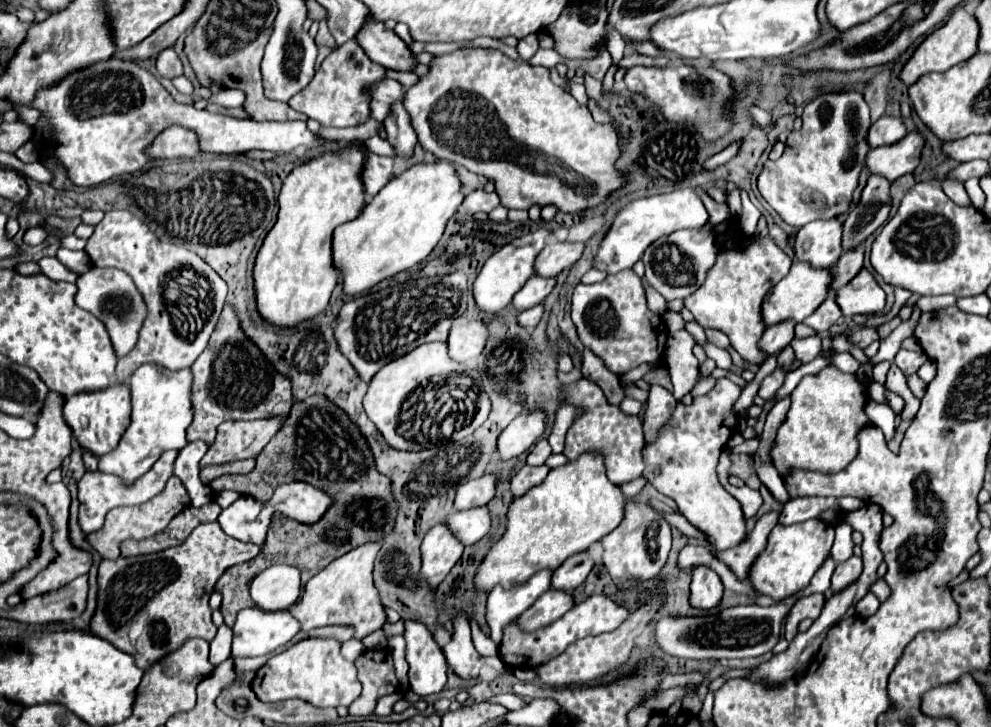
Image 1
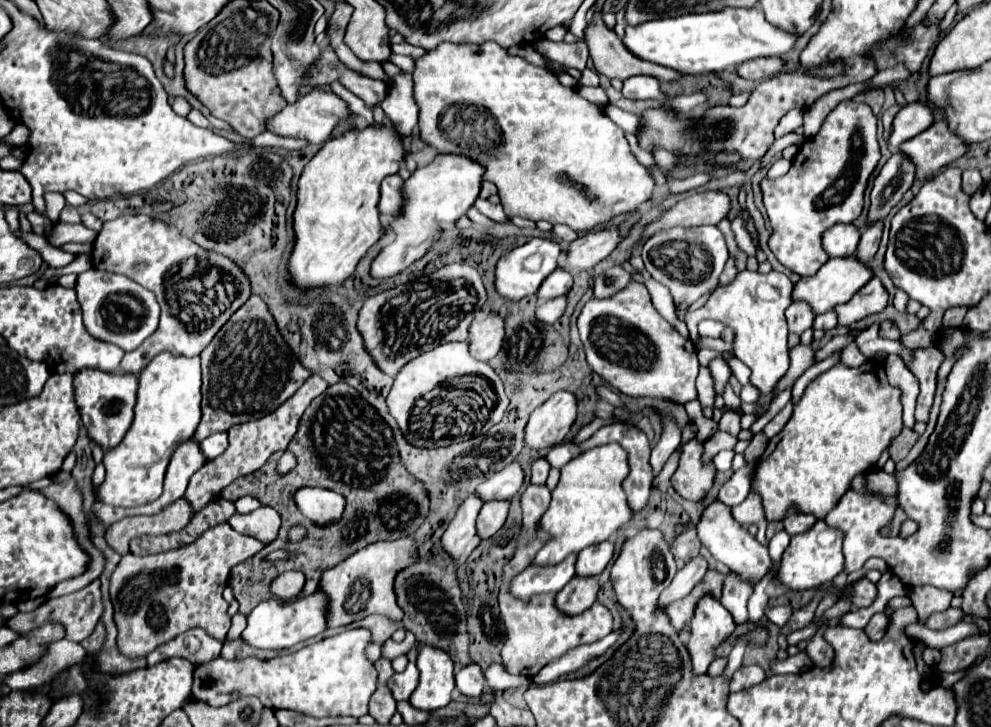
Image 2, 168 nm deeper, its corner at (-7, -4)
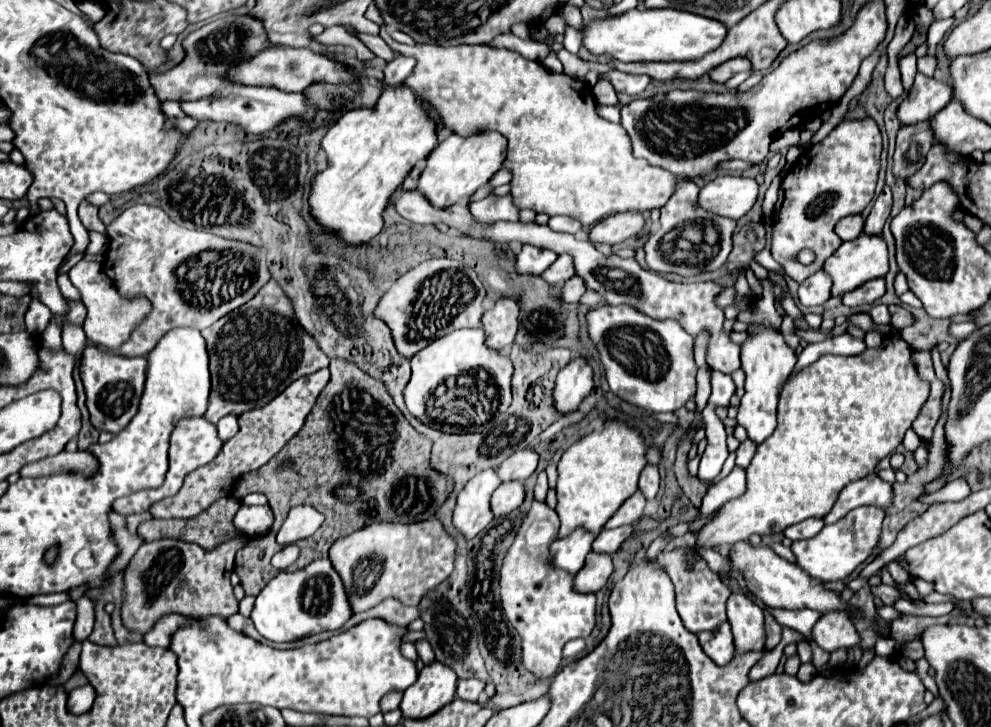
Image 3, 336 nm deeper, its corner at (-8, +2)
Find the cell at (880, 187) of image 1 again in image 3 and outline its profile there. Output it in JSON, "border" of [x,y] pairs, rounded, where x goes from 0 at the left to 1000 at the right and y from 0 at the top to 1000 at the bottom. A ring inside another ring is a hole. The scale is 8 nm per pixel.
{"border":[[[926,168],[922,173],[908,176],[904,187],[904,206],[900,226],[902,245],[916,248],[920,239],[924,239],[924,234],[930,231],[940,198],[942,187],[938,179],[938,168]]]}

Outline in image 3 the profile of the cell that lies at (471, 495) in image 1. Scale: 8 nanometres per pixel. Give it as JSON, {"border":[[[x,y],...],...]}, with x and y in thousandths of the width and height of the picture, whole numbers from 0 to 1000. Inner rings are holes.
{"border":[[[525,619],[519,622],[513,633],[509,633],[501,652],[505,655],[505,663],[517,663],[517,660],[525,660],[529,663],[543,641],[543,624],[539,619]]]}

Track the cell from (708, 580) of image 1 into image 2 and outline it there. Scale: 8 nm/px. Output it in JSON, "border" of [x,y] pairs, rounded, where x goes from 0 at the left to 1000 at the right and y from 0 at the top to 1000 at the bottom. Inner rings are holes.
{"border":[[[709,823],[701,850],[697,853],[697,880],[693,886],[701,927],[711,927],[715,913],[724,905],[721,894],[740,872],[742,856],[728,828]]]}

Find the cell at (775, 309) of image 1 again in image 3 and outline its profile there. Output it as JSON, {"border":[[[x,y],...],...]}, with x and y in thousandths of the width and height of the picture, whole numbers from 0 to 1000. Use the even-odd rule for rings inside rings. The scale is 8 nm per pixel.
{"border":[[[868,322],[864,330],[852,333],[829,366],[829,371],[840,382],[840,407],[848,407],[854,402],[860,402],[868,391],[888,382],[896,374],[896,344],[890,325],[876,325]]]}

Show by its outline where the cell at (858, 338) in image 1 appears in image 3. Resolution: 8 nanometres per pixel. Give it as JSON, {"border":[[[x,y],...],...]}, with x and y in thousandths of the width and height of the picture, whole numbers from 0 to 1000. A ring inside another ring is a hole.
{"border":[[[896,421],[898,426],[898,448],[904,454],[910,454],[912,448],[920,446],[920,432],[910,421]]]}

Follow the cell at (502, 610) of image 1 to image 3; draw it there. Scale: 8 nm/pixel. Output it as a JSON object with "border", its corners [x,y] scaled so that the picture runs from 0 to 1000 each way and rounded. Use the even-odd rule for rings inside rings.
{"border":[[[587,726],[567,743],[559,743],[555,754],[557,776],[561,776],[561,781],[581,790],[589,779],[589,768],[595,759],[597,743],[599,737],[595,732],[589,732]]]}

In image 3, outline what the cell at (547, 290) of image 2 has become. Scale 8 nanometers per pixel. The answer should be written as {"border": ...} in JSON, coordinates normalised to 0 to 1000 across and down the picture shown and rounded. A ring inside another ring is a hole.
{"border":[[[565,349],[563,358],[547,377],[547,385],[551,385],[553,391],[569,391],[579,377],[581,374],[579,374],[579,363],[577,363],[577,352]]]}

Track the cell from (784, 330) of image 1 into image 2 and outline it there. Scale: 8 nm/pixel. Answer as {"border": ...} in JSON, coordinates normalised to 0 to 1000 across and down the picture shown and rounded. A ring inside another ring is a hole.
{"border":[[[802,413],[796,424],[794,424],[794,446],[796,446],[796,457],[802,457],[802,459],[810,459],[812,454],[816,454],[820,448],[820,426],[814,415],[808,415],[808,413]]]}

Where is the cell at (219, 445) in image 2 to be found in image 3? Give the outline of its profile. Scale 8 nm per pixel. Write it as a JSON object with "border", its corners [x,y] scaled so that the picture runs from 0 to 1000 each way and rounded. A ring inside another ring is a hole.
{"border":[[[226,572],[220,580],[220,600],[222,600],[224,608],[234,602],[238,594],[240,594],[240,575],[238,572]]]}

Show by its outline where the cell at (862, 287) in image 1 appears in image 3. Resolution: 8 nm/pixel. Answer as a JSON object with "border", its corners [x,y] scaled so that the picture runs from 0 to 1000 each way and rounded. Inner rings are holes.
{"border":[[[884,382],[884,385],[878,385],[878,388],[866,393],[862,402],[852,404],[850,418],[856,421],[856,424],[880,418],[880,415],[884,415],[886,410],[890,410],[892,402],[894,402],[894,396],[892,396],[892,382]]]}

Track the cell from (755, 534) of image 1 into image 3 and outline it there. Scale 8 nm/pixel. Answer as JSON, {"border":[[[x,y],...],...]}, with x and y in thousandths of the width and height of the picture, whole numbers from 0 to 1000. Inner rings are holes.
{"border":[[[739,814],[735,828],[735,856],[739,861],[743,897],[769,894],[771,891],[771,847],[769,836],[757,828],[753,820]]]}

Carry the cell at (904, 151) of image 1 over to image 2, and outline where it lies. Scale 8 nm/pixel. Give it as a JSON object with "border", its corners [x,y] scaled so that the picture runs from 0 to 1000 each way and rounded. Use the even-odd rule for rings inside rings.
{"border":[[[946,165],[939,171],[939,176],[935,176],[933,182],[929,182],[927,187],[911,195],[911,201],[907,204],[911,212],[915,212],[923,226],[925,226],[925,245],[939,245],[943,237],[948,237],[950,231],[958,228],[960,223],[968,220],[974,209],[976,209],[976,195],[972,190],[968,190],[966,184],[962,184],[958,179],[956,165]]]}

